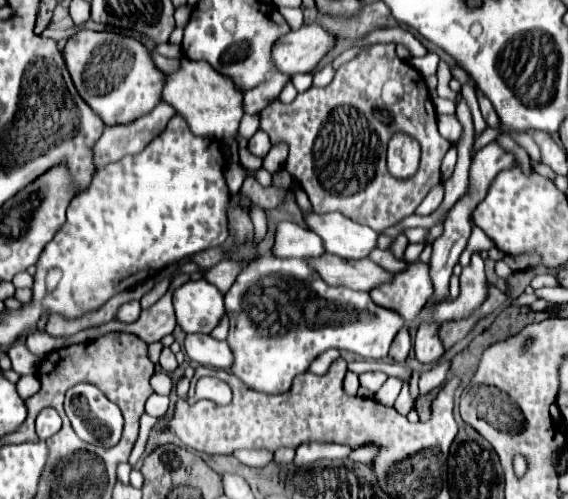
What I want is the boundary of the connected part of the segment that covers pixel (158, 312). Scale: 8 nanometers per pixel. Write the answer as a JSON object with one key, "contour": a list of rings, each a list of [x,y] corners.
{"contour":[[[180,274],[174,278],[165,296],[153,304],[149,310],[143,310],[139,320],[133,324],[119,324],[119,322],[109,322],[103,324],[101,328],[105,328],[107,332],[133,332],[135,336],[139,336],[143,342],[151,344],[151,342],[159,342],[163,336],[171,334],[173,328],[177,326],[175,320],[175,310],[171,304],[171,294],[189,280],[189,274]]]}

